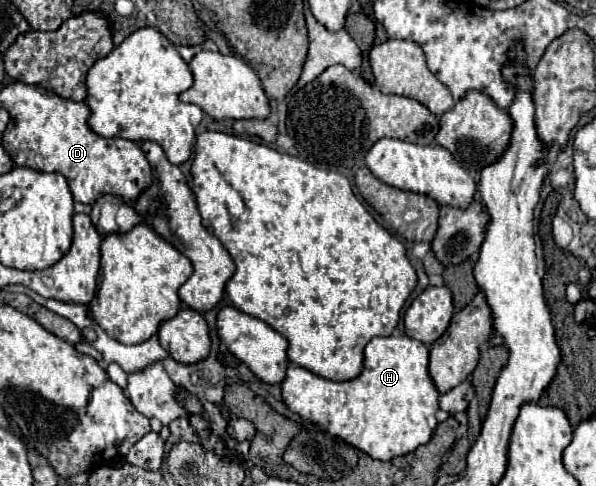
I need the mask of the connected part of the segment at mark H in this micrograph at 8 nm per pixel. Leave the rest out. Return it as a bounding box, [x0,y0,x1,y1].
[282,335,438,461]

